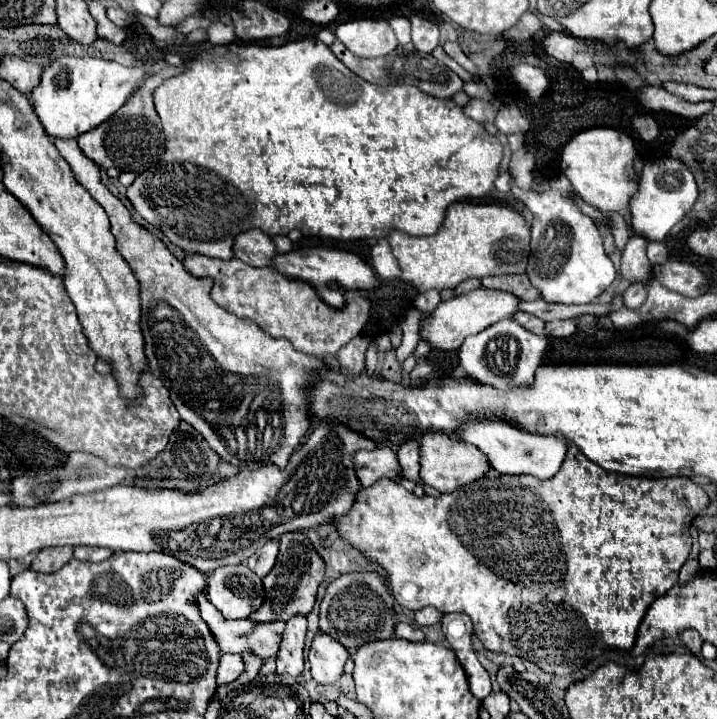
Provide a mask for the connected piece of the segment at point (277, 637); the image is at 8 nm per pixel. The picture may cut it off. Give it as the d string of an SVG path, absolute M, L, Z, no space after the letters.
M204 593L196 595L196 605L222 653L244 653L244 649L250 649L262 659L276 655L284 631L282 621L272 625L252 625L248 619L224 619L222 613L216 611L216 607L204 597Z

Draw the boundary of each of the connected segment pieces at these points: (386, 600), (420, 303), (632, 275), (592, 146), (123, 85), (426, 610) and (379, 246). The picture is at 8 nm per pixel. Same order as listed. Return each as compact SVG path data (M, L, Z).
M352 573L338 577L326 589L320 605L320 631L334 635L348 651L376 639L390 639L394 635L394 597L384 579L376 573Z
M430 289L430 291L424 291L424 293L416 293L416 297L414 297L414 305L422 313L430 313L432 309L436 309L438 303L440 303L440 293L436 289Z
M630 227L630 241L626 243L626 249L622 251L622 263L620 263L620 275L622 279L628 279L630 283L646 281L648 279L648 257L646 257L646 241L638 237Z
M590 127L576 133L560 153L560 169L572 183L574 191L588 205L600 209L602 213L618 211L630 223L628 201L638 189L634 160L637 157L635 140L620 129L612 127Z
M60 57L42 69L40 85L30 91L30 97L34 113L50 137L76 139L112 117L142 81L144 71L140 67L124 67L94 57Z
M422 607L422 609L416 611L414 619L416 619L418 625L434 625L434 623L438 623L442 619L442 613L438 609L434 609L434 607Z
M380 239L372 249L370 249L370 263L374 267L374 271L388 281L400 279L400 265L396 261L396 257L392 255L392 249L388 245L386 239Z

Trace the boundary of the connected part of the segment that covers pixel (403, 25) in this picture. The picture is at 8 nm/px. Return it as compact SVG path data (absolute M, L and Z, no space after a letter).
M392 17L390 25L392 25L400 45L408 45L411 42L411 22L406 17Z

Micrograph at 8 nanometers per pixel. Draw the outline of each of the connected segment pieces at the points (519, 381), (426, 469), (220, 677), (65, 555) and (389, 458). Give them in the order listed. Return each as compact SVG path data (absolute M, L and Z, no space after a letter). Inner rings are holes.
M502 319L496 325L466 337L458 349L458 359L470 379L502 391L510 391L516 387L530 387L534 383L534 373L542 365L546 347L548 341L544 335L532 335L514 319Z
M428 431L420 437L420 477L426 485L438 489L440 493L450 493L456 487L466 485L468 481L476 481L484 477L486 471L488 463L474 445L450 439L446 433L436 431Z
M222 655L218 671L216 671L216 685L220 687L220 685L236 681L242 671L244 671L244 663L240 655Z
M48 547L48 549L42 549L36 557L34 557L34 561L32 561L32 565L30 565L30 569L34 569L34 571L38 571L38 573L52 573L52 571L58 571L60 567L64 567L74 555L72 555L72 547Z
M376 445L372 451L356 451L352 461L356 477L364 487L374 485L382 477L398 479L402 471L396 453L386 445Z

